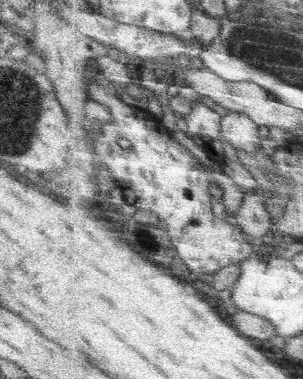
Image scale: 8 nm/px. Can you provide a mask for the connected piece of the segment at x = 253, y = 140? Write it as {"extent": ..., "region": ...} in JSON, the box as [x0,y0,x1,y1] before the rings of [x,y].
{"extent":[222,111,263,153],"region":[[[229,111],[222,120],[222,135],[235,148],[243,147],[250,153],[255,153],[263,149],[263,138],[259,136],[260,125],[254,121],[244,112]]]}

